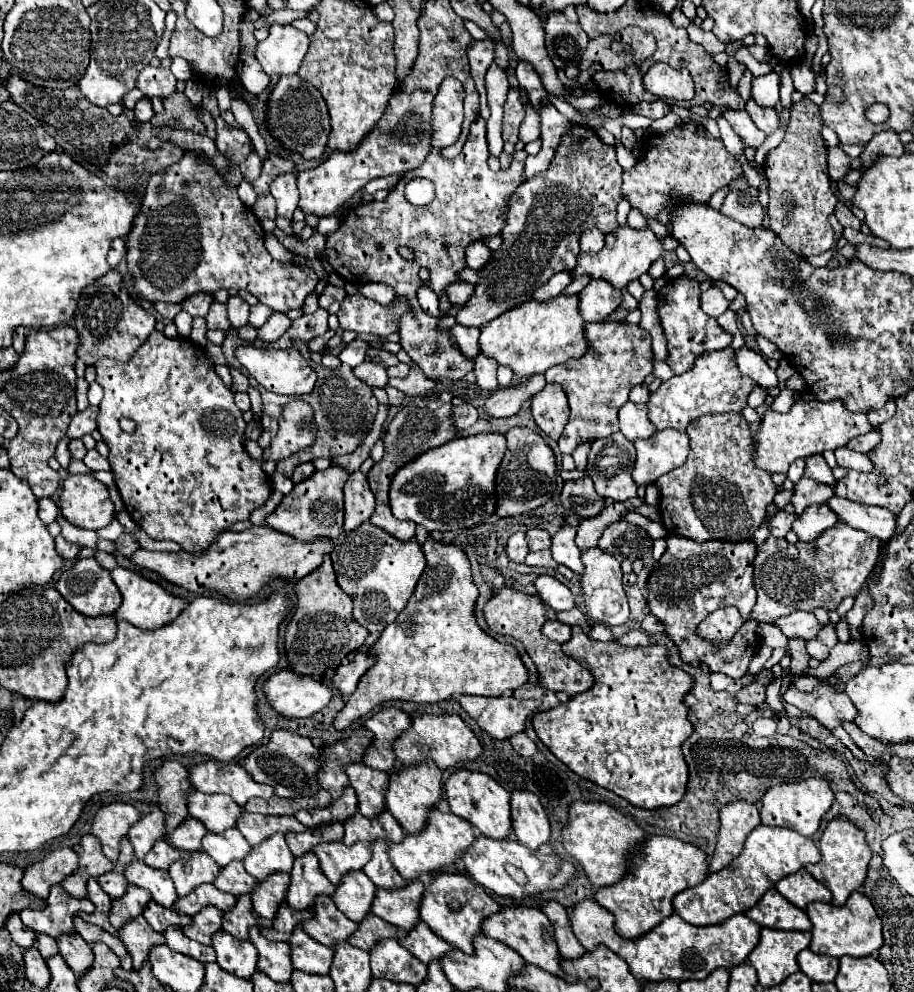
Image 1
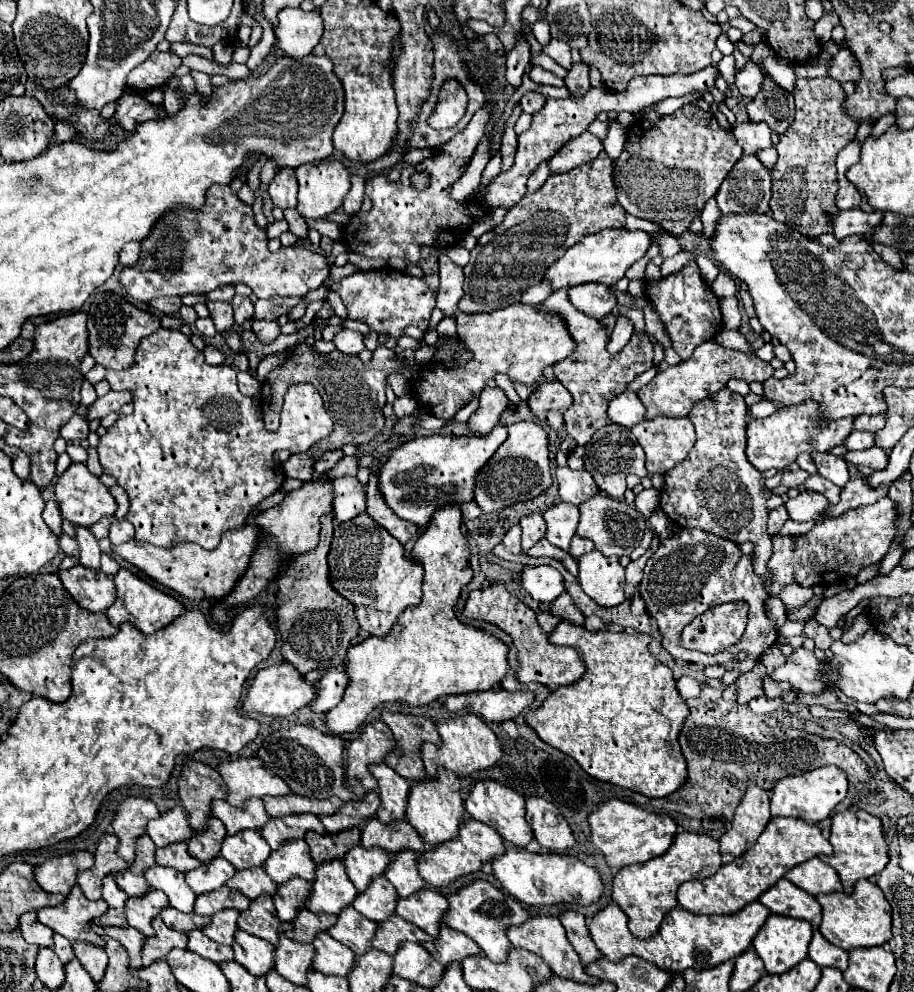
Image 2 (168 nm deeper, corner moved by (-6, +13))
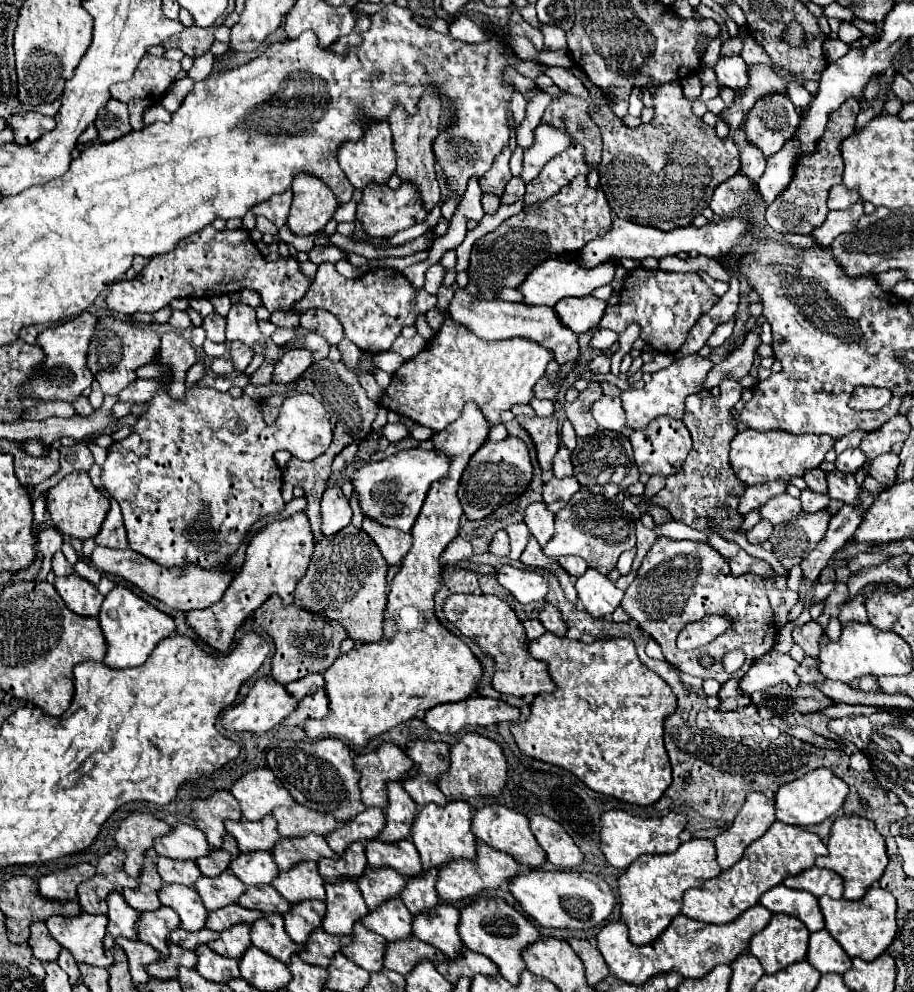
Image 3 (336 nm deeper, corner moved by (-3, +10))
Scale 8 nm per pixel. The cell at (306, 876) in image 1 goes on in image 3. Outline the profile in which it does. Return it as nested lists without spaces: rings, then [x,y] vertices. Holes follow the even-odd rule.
[[[339,883],[337,887],[325,885],[327,889],[327,911],[323,931],[331,935],[351,935],[353,925],[361,921],[369,909],[355,883]]]

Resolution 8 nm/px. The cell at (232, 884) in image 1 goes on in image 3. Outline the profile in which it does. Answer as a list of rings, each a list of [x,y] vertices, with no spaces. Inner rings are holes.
[[[269,885],[269,887],[249,887],[245,895],[237,901],[245,909],[257,909],[261,913],[289,913],[291,905]]]

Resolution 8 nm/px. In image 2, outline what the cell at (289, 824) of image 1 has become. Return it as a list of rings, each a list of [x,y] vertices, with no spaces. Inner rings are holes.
[[[296,814],[296,816],[282,816],[282,818],[270,818],[264,828],[258,832],[262,838],[270,844],[272,850],[276,850],[282,842],[292,838],[304,838],[308,830],[314,832],[326,832],[320,824],[320,818],[314,814]]]

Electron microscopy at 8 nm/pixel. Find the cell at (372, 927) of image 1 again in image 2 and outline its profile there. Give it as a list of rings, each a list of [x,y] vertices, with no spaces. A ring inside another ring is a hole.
[[[394,914],[394,916],[378,922],[378,930],[372,938],[372,946],[380,948],[382,952],[392,956],[392,952],[396,952],[396,948],[398,948],[398,942],[404,942],[404,940],[422,942],[422,940],[430,940],[430,938],[432,936],[428,936],[424,930],[420,930],[418,926],[414,926]]]

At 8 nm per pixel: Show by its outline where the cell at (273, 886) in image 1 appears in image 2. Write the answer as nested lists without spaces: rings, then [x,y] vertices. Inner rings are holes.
[[[296,876],[284,884],[278,884],[276,894],[272,896],[278,918],[284,922],[290,922],[296,916],[296,908],[304,906],[308,892],[310,892],[310,884]]]

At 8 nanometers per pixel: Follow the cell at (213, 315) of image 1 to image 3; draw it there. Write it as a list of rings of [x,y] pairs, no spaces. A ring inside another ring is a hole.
[[[211,313],[209,317],[203,319],[203,325],[201,325],[207,333],[207,339],[213,341],[213,343],[223,343],[225,341],[225,319],[217,313]]]

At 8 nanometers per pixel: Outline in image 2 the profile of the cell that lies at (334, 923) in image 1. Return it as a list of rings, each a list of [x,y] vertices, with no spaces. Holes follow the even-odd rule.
[[[346,906],[338,914],[338,922],[328,928],[328,934],[340,944],[348,946],[354,954],[360,954],[370,948],[370,940],[376,928],[376,922],[368,920],[366,916],[360,916],[360,912],[356,912],[352,906]]]

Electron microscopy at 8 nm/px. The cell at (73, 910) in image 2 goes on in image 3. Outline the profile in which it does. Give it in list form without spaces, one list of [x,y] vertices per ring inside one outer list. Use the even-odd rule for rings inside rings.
[[[81,913],[73,919],[53,917],[47,919],[49,933],[57,939],[61,947],[65,947],[77,963],[87,963],[93,967],[109,969],[113,965],[113,957],[105,957],[103,937],[107,927],[105,915],[89,915]]]

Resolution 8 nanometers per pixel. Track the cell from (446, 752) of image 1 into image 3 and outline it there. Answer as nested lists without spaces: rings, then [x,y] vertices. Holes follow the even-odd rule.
[[[467,733],[455,745],[451,745],[451,771],[447,771],[439,781],[437,787],[443,791],[445,797],[497,797],[507,783],[507,761],[503,757],[501,747],[477,733]]]

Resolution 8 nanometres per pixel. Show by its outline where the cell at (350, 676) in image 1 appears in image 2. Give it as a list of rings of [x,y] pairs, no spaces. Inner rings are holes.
[[[346,666],[328,670],[320,680],[316,700],[310,704],[312,710],[314,712],[328,712],[330,708],[334,708],[342,700],[348,682],[350,680],[348,680],[348,674],[346,674]]]

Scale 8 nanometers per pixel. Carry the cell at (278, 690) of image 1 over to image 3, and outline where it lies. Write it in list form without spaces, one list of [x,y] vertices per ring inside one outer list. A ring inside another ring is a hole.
[[[259,677],[257,683],[253,685],[253,689],[249,691],[249,695],[237,703],[235,707],[229,707],[221,719],[221,725],[227,731],[235,731],[235,733],[265,733],[269,729],[273,729],[275,725],[279,725],[293,709],[297,707],[297,699],[291,697],[283,685],[279,685],[277,681],[273,681],[271,677]]]

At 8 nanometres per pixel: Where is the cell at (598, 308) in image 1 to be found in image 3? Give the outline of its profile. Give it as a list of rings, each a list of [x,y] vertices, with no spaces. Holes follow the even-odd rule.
[[[587,295],[581,299],[573,299],[573,297],[561,299],[561,303],[553,307],[553,311],[557,313],[563,327],[581,335],[581,333],[587,333],[591,327],[595,327],[601,321],[605,307],[607,307],[605,301]]]

